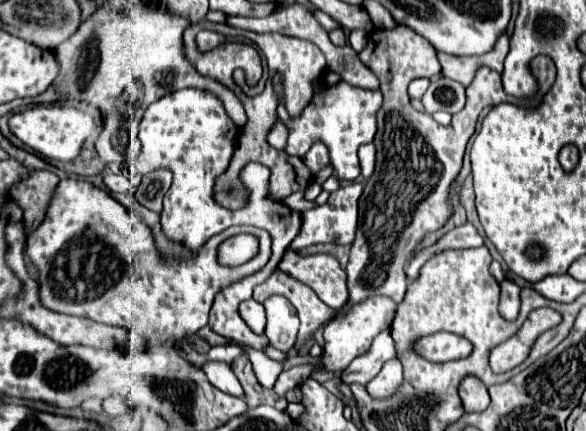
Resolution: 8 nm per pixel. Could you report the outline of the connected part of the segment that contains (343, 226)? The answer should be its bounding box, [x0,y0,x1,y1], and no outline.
[289,182,363,252]

